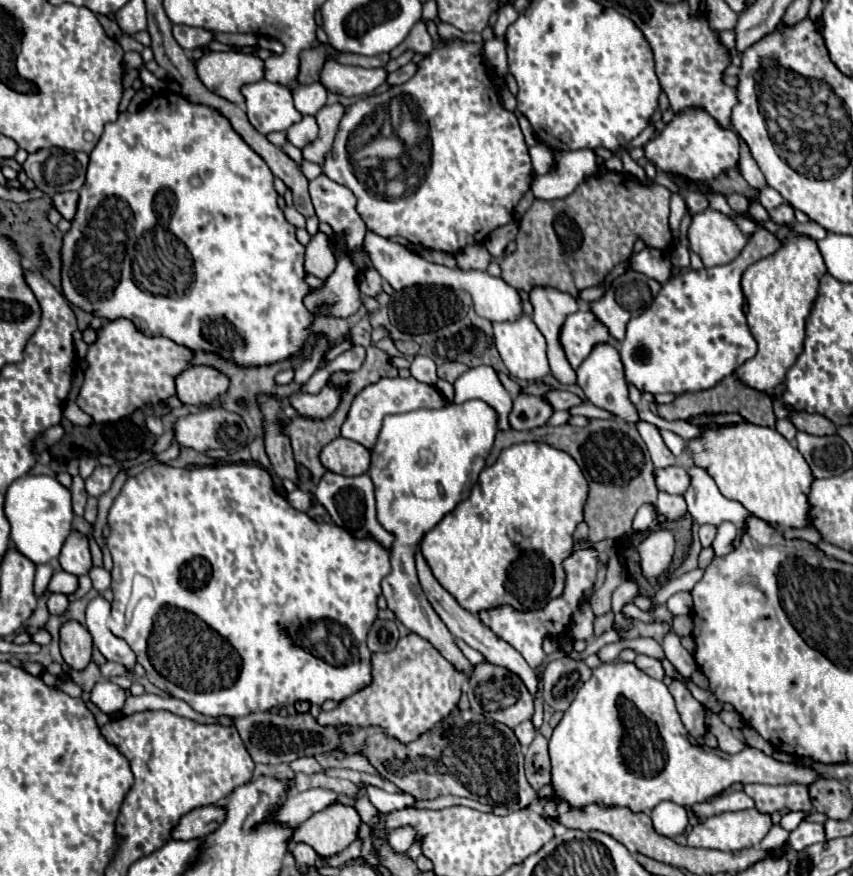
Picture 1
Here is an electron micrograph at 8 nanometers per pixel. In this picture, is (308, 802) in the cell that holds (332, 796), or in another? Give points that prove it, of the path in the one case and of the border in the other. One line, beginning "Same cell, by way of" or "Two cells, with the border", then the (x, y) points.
Same cell, by way of (320, 799)

